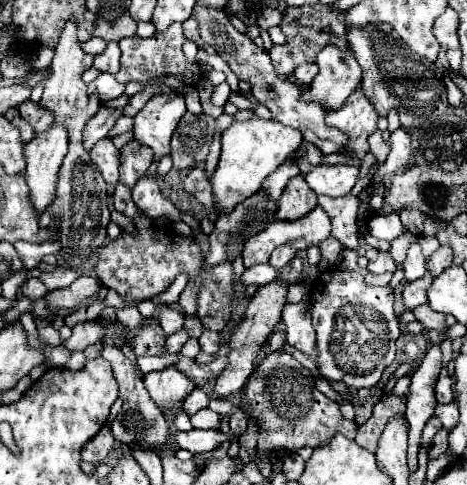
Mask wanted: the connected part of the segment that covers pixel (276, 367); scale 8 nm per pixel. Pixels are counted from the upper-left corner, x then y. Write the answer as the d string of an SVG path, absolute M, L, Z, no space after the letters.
M283 349L263 359L245 385L245 391L249 399L247 413L259 425L259 449L263 451L297 451L299 447L305 446L315 448L319 443L331 441L339 433L347 439L355 439L355 421L347 421L341 415L337 403L315 389L311 371Z

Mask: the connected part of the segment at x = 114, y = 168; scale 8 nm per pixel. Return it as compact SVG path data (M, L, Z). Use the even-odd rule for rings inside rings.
M106 137L91 149L91 161L101 171L109 187L115 187L119 181L120 152L113 144L113 138Z

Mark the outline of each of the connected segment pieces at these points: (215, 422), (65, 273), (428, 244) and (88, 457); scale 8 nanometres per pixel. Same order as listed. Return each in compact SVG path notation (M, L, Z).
M205 407L205 409L197 411L197 413L191 417L191 423L193 423L197 429L217 429L217 427L221 425L221 415Z
M57 267L53 273L41 273L39 275L39 279L45 283L47 291L69 287L77 277L79 277L79 273L71 267Z
M420 236L418 242L421 245L423 255L427 259L440 247L440 243L435 236Z
M103 427L85 447L83 447L83 451L81 451L81 457L83 457L83 461L89 461L89 463L101 463L107 455L109 455L109 451L111 451L111 447L113 447L113 433L111 433L111 429L109 427Z

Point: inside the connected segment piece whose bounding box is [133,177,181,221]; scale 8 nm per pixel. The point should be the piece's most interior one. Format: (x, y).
(146, 196)

